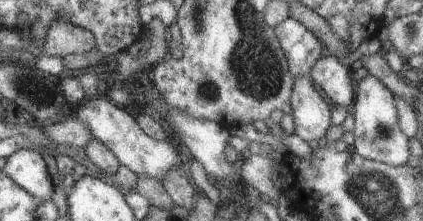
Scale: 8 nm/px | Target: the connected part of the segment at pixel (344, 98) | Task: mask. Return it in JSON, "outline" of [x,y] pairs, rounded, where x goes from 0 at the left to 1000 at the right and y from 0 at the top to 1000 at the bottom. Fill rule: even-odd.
{"outline":[[[775,244],[738,285],[726,344],[785,466],[818,484],[837,457],[839,376],[830,362],[830,335],[825,303]]]}

